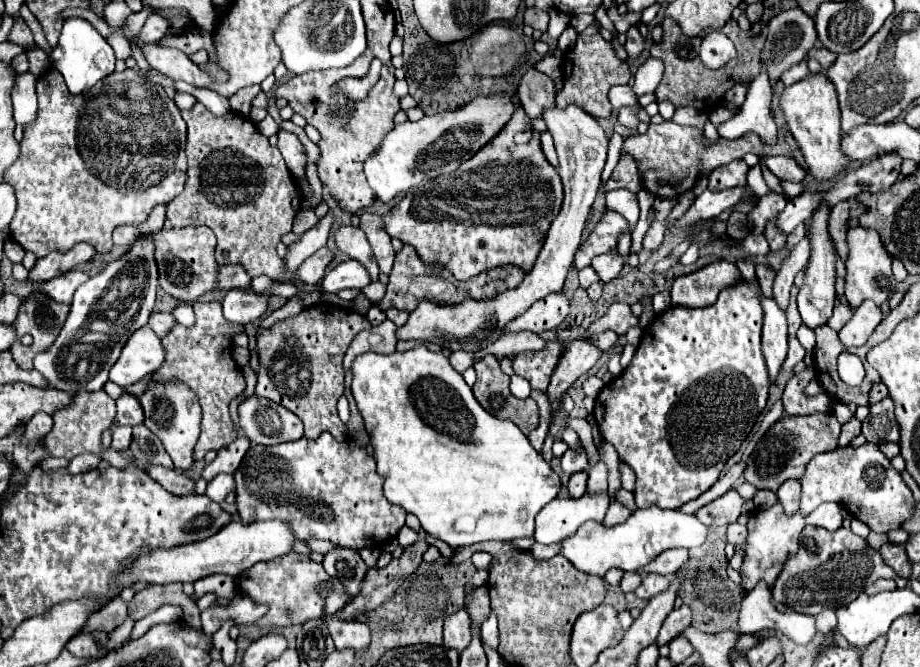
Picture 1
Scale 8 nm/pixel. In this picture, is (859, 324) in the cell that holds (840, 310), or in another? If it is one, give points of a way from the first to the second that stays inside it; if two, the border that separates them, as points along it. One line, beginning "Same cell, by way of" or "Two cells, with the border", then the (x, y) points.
Two cells, with the border (838, 333), (843, 329), (843, 326), (845, 326), (845, 324), (847, 324), (847, 322), (851, 320), (854, 314), (854, 309)

